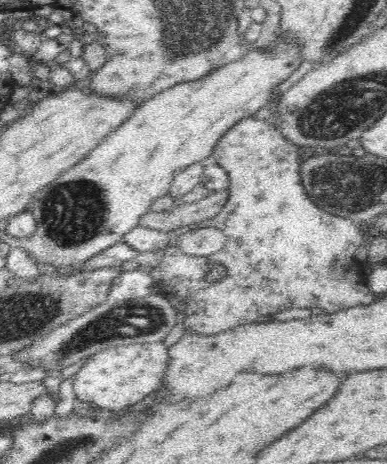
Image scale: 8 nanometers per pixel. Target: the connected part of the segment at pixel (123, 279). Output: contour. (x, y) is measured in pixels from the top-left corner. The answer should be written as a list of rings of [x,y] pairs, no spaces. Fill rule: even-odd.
[[[145,268],[121,271],[118,278],[114,278],[110,286],[110,299],[116,301],[132,300],[150,296],[156,282],[150,277]]]

